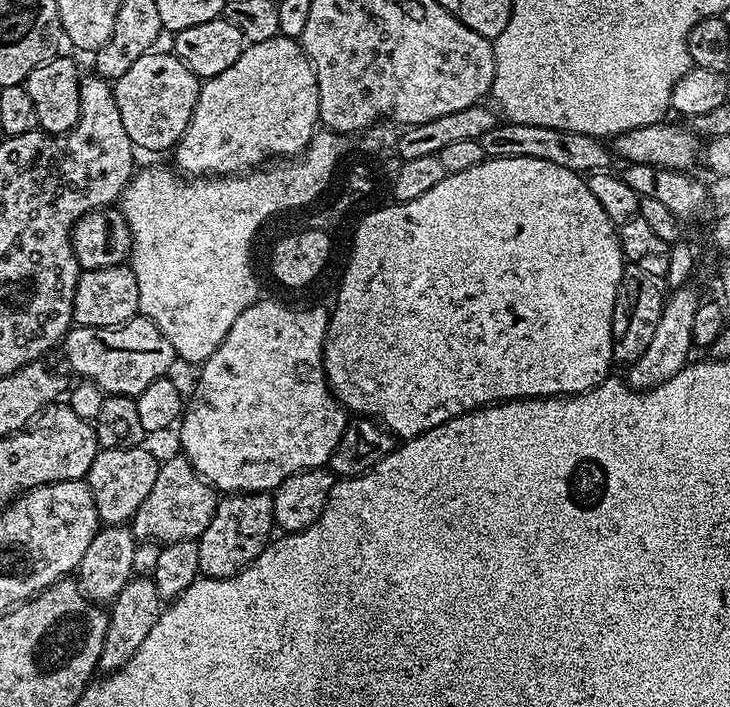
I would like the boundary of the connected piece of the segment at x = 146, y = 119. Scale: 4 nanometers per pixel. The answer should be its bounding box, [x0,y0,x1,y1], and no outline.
[113,50,200,151]

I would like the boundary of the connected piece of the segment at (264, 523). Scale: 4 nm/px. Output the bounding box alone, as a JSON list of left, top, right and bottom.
[198,493,273,578]

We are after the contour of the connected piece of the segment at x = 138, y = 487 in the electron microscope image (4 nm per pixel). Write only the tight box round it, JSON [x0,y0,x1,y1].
[87,447,160,525]

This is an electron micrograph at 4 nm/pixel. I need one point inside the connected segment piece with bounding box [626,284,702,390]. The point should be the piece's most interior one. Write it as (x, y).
(669, 351)

